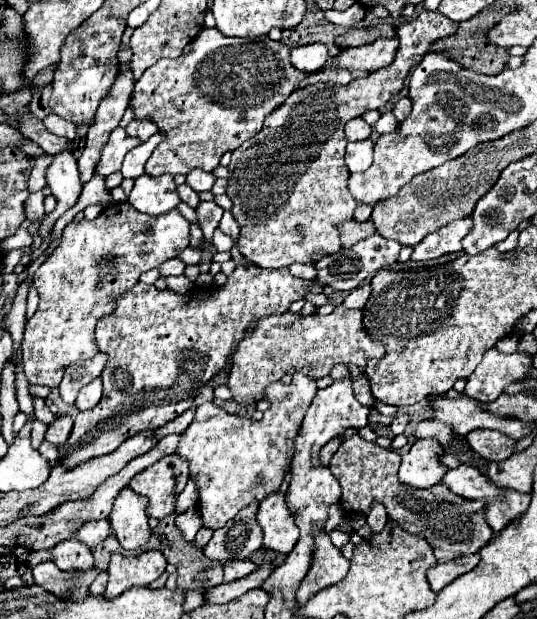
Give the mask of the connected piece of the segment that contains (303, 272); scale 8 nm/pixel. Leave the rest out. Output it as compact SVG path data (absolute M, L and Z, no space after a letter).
M292 263L292 265L288 267L288 271L290 271L290 275L300 277L300 279L314 279L314 277L316 277L316 269L314 269L314 265Z

